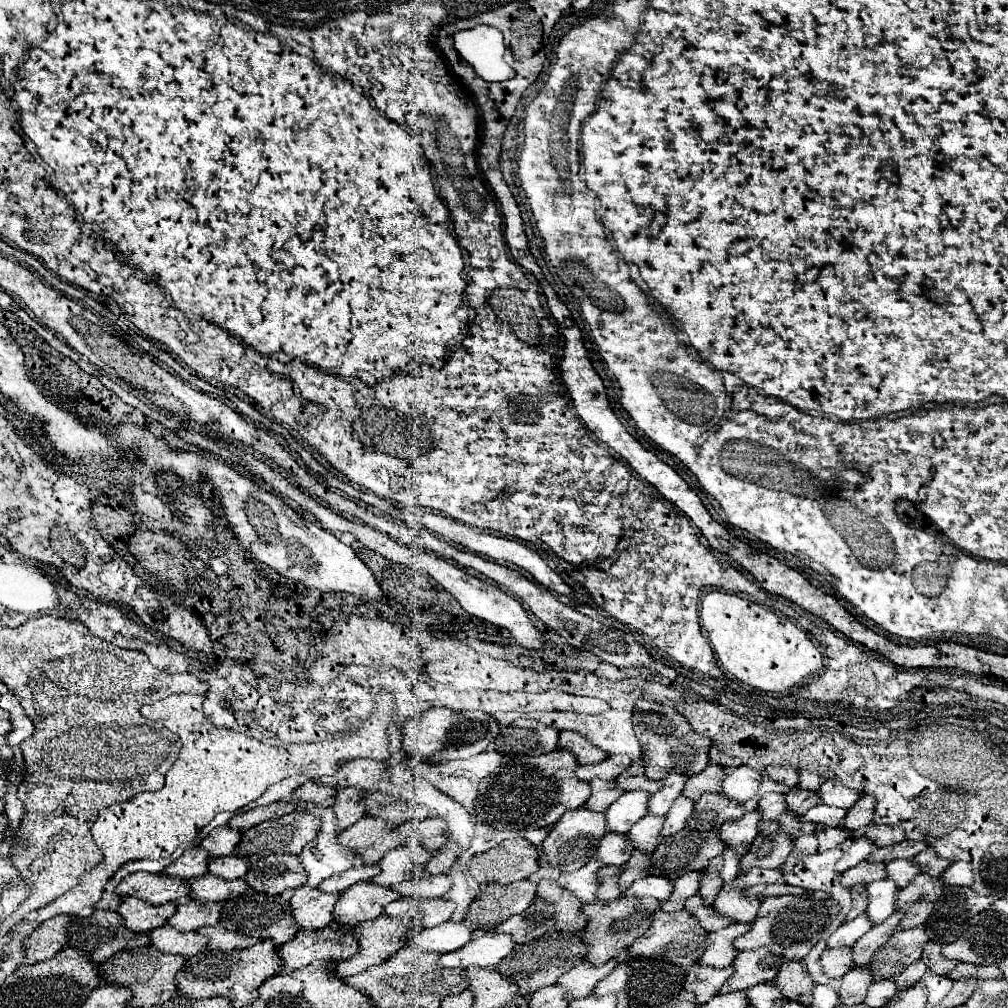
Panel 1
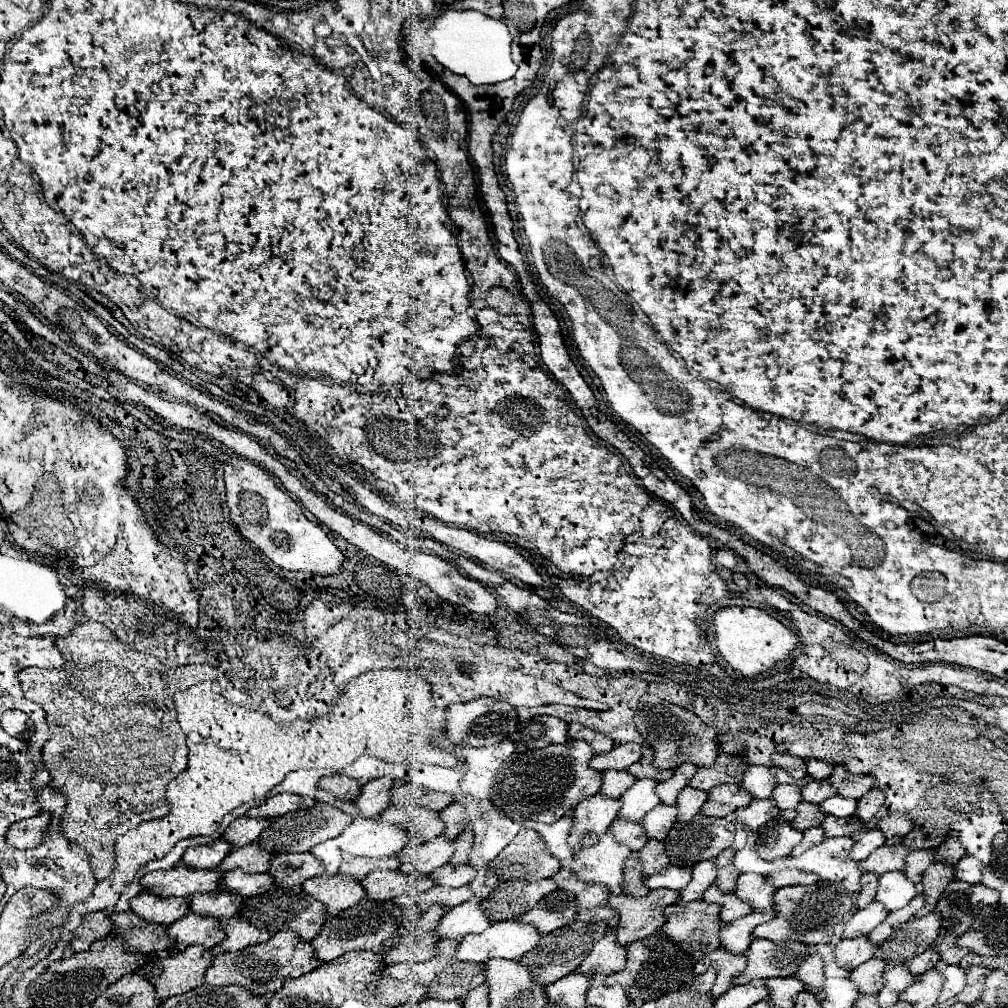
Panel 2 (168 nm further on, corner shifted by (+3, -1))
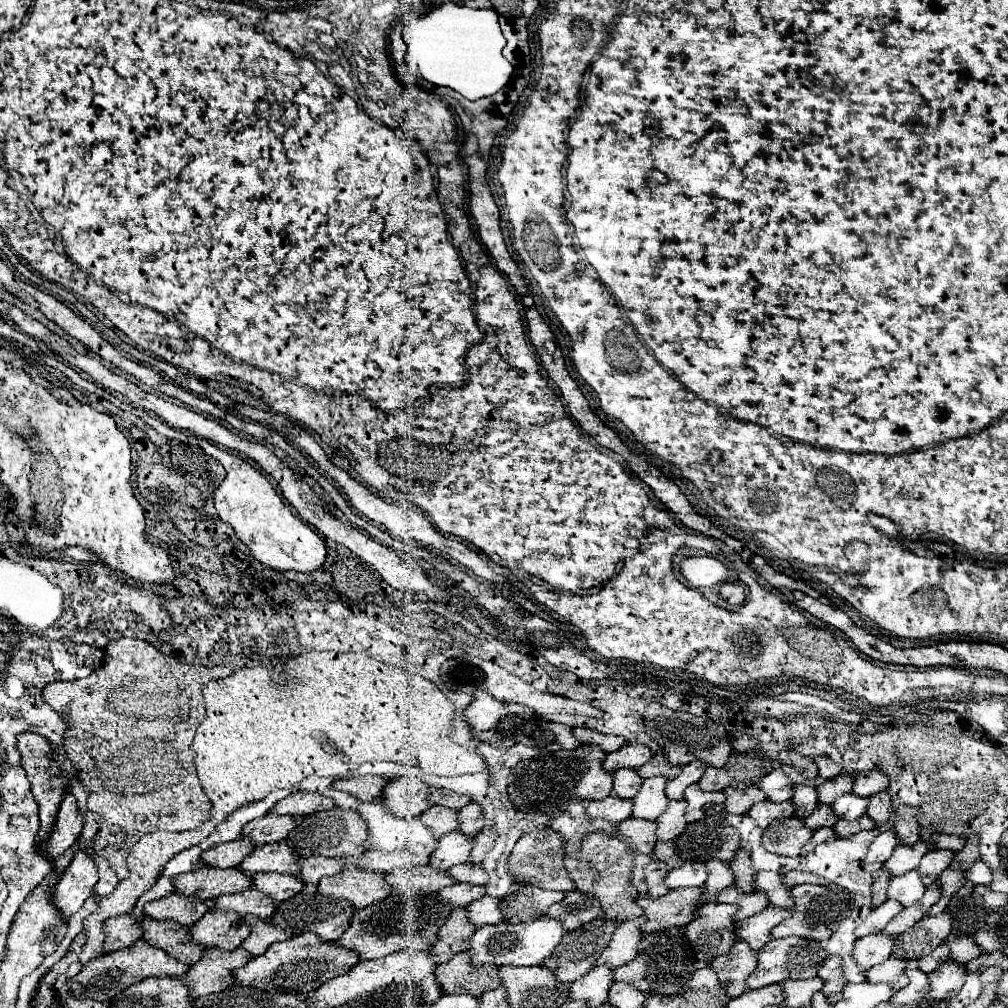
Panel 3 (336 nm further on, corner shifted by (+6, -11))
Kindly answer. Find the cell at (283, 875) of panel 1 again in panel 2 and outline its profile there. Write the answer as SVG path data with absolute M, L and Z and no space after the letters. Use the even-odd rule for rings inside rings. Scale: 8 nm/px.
M282 853L272 859L268 873L276 879L276 885L294 887L322 875L324 865L312 853Z

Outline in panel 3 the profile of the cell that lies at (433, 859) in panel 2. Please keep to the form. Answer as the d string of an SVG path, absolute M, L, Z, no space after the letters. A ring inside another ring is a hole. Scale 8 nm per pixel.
M453 831L439 839L435 851L431 853L431 867L439 871L447 871L453 865L461 865L469 859L471 839L459 831Z

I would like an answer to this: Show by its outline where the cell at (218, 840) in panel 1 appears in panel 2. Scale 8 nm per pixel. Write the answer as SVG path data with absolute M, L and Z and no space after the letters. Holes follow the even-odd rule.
M238 817L228 825L222 839L230 841L234 847L242 847L252 843L260 837L260 833L270 825L270 819L252 819L252 817Z

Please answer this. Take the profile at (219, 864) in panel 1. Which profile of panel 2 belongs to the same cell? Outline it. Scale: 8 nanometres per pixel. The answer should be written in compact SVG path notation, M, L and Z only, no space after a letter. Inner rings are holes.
M250 843L250 845L244 845L240 849L234 849L218 865L218 869L220 871L232 871L232 869L240 867L240 869L246 869L246 871L252 871L252 873L266 873L272 859L274 859L274 853L266 851L258 843Z

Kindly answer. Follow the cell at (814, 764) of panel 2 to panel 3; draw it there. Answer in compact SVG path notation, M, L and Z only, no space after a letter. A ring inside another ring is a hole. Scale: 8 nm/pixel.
M815 757L815 763L817 763L817 769L819 769L819 777L823 777L823 779L833 779L833 777L837 777L841 771L843 771L843 767L841 765L835 765L831 759L827 759L827 757Z

